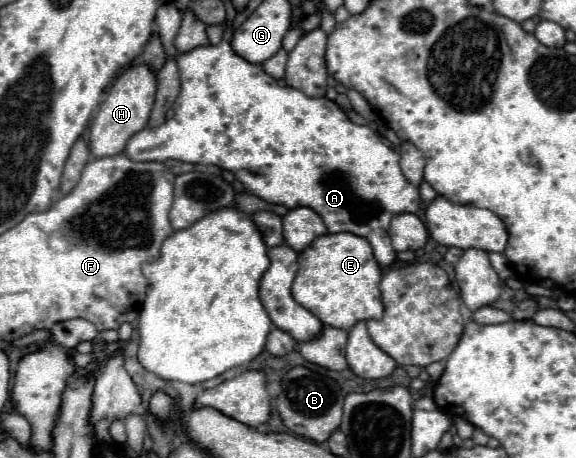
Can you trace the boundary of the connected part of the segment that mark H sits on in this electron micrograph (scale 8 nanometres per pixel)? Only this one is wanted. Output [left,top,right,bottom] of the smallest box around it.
[90,65,156,157]

